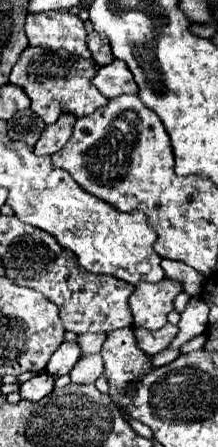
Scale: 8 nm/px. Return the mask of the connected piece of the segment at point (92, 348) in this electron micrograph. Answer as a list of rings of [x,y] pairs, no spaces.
[[[87,332],[87,334],[79,334],[75,342],[77,342],[79,350],[81,350],[81,358],[89,356],[89,354],[100,353],[103,340],[105,340],[105,334],[103,333]]]

